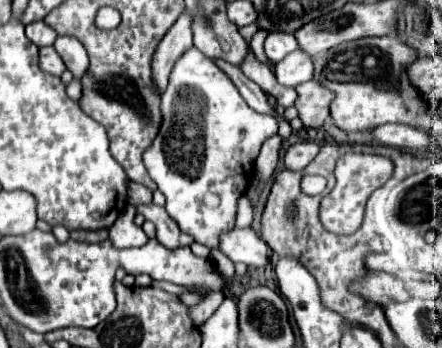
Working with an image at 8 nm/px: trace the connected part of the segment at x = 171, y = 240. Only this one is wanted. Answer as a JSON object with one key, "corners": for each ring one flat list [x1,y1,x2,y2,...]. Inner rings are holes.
{"corners":[[146,205,146,207,138,207,138,213,142,213,148,221,152,221,158,229,158,241,164,245,164,247,170,247,170,249,178,249,178,247,186,247,186,245,192,245,194,239,190,239,190,235,184,235,176,221,172,221,172,217,166,213,164,207,158,207,158,205]]}

